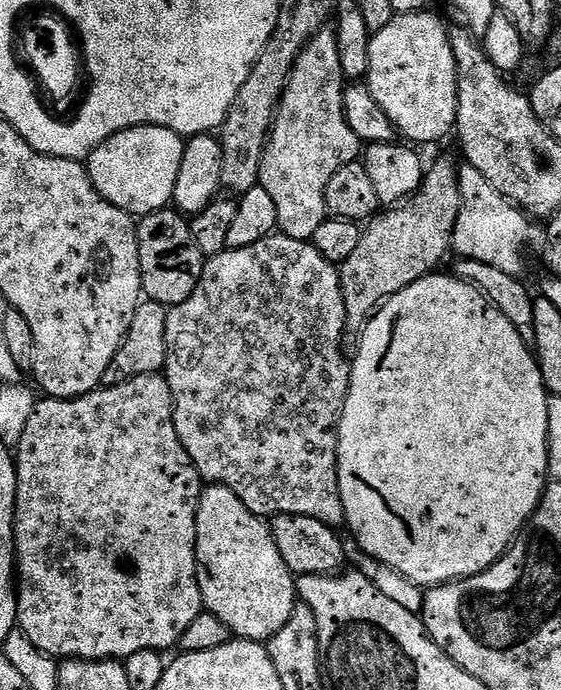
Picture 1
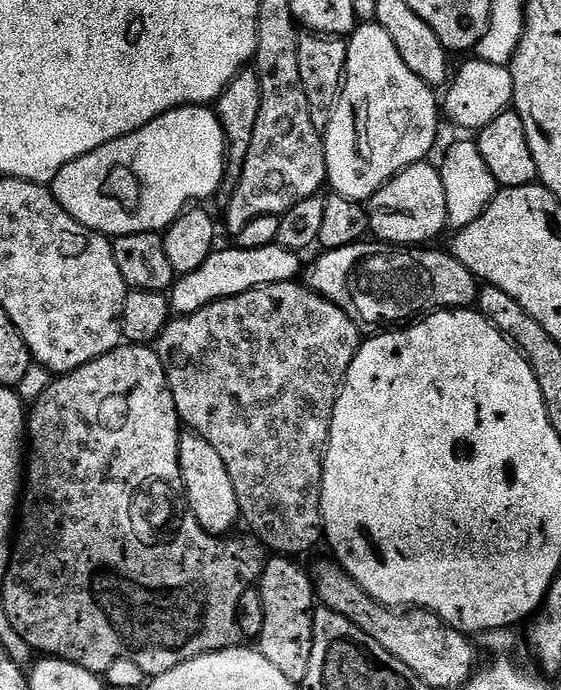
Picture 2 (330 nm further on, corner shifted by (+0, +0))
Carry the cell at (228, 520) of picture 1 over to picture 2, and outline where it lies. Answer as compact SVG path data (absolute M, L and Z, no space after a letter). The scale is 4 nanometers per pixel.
M184 434L180 438L180 477L184 483L184 495L192 516L213 536L224 536L236 520L241 519L238 494L234 494L234 482L226 470L226 462L218 455L218 450L206 442L206 438L195 434Z

